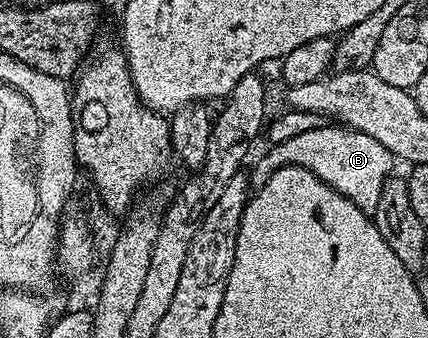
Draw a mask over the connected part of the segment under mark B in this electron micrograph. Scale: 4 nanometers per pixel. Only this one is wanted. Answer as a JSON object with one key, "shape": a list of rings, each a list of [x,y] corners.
{"shape":[[[325,124],[322,128],[314,128],[310,132],[302,132],[302,136],[294,136],[294,140],[286,140],[282,144],[272,146],[269,154],[264,154],[256,162],[250,173],[253,187],[264,185],[266,179],[280,166],[301,166],[318,176],[330,188],[336,190],[369,216],[375,215],[378,208],[378,196],[382,196],[382,188],[389,178],[393,177],[392,162],[394,156],[374,136],[366,136],[357,130],[350,130],[339,124]]]}

